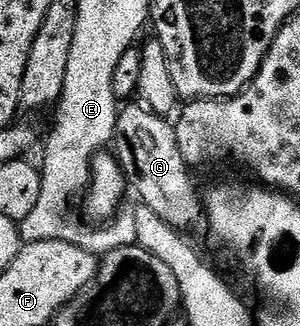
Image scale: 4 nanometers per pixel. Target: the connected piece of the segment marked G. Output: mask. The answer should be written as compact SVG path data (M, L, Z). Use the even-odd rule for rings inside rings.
M128 102L116 113L114 155L120 161L128 187L143 207L154 210L162 222L177 230L205 219L201 195L192 181L190 165L178 150L178 138L171 119L154 114L139 102Z

